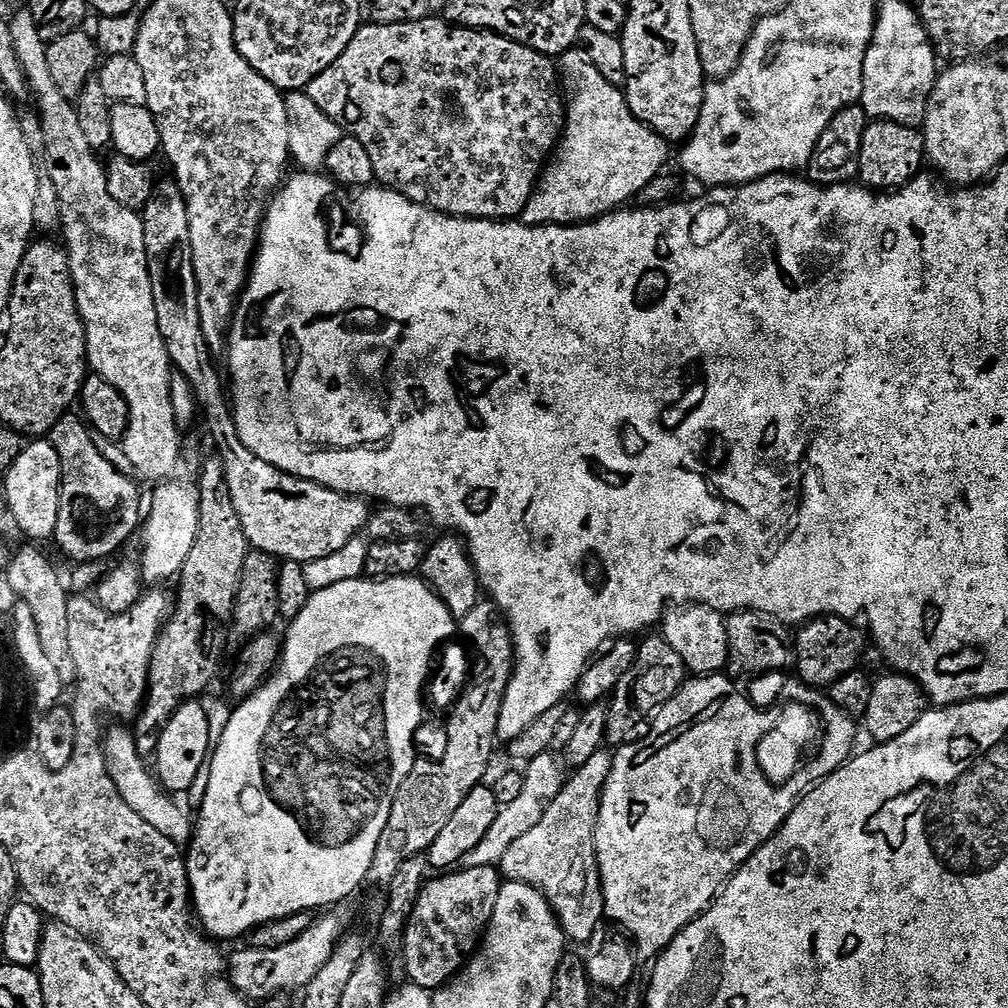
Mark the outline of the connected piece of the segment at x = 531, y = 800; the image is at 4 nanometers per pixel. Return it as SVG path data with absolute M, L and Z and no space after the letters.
M546 751L538 758L527 761L526 767L523 769L524 781L518 799L501 807L498 818L494 818L494 826L490 826L490 830L483 836L482 842L478 842L478 846L474 846L474 850L470 850L470 854L466 854L462 861L463 867L499 865L502 854L506 854L506 850L518 838L522 838L522 834L526 834L531 827L536 826L542 820L542 814L546 814L550 802L554 802L554 798L558 798L558 794L564 789L566 779L565 765L557 757L556 761L552 755L551 751Z

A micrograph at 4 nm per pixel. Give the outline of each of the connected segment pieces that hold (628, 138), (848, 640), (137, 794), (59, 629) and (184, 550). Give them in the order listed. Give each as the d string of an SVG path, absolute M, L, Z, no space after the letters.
M569 50L559 57L558 75L566 101L564 131L545 163L540 179L536 181L530 202L526 202L522 213L525 224L583 224L607 212L615 212L635 201L639 191L665 171L664 163L668 160L669 141L632 113L627 95L617 85L602 78L602 74L598 74L583 51Z
M816 616L799 629L794 636L794 668L800 671L807 687L827 690L838 678L857 671L870 640L859 623L841 616Z
M112 726L104 733L104 757L106 758L106 770L110 778L114 778L114 786L118 786L118 794L122 794L122 802L146 818L158 834L166 834L170 842L184 846L192 839L194 831L193 817L188 817L188 812L179 804L179 799L173 798L165 789L160 787L160 781L154 775L153 769L146 765L145 757L138 754L138 746L134 742L131 729L124 726Z
M28 542L25 545L25 548L20 548L17 552L15 549L11 553L6 573L8 581L10 586L14 586L16 599L26 602L26 606L30 606L30 611L34 613L34 622L41 636L41 647L49 663L57 668L58 676L65 686L75 685L77 671L74 658L70 656L69 640L70 592L66 587L65 577L64 580L60 577L59 570L48 561L46 553L36 549L39 547L35 543Z
M169 478L155 485L156 493L152 496L152 505L147 505L146 515L142 520L144 545L140 548L138 567L140 575L149 585L156 586L160 580L175 581L179 577L194 540L198 535L199 490L191 480Z

